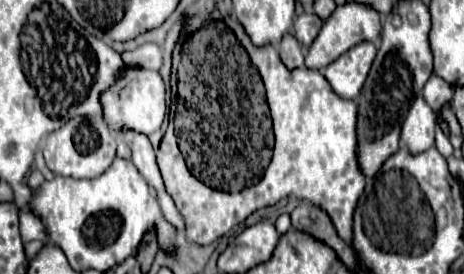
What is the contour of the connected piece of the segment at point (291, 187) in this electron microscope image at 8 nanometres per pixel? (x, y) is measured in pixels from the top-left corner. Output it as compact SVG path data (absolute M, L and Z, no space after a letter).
M232 16L224 17L227 26L235 33L235 37L239 39L239 43L247 49L253 65L259 69L259 75L265 83L265 91L269 93L269 109L271 109L271 119L273 119L273 131L275 131L275 149L273 149L273 159L263 175L263 179L259 181L259 185L243 189L239 193L225 193L225 191L217 191L211 189L207 185L203 185L199 179L195 179L191 175L191 171L185 165L185 159L179 151L177 145L177 137L174 130L174 115L176 111L175 102L169 107L168 117L170 118L168 128L161 141L161 147L157 151L157 165L161 169L163 181L165 181L165 189L167 193L173 197L177 209L181 211L185 225L187 225L187 239L195 241L199 245L209 245L213 241L217 241L219 237L227 235L235 225L243 223L251 213L255 213L261 207L271 207L275 203L279 203L283 197L297 197L301 201L313 203L315 207L321 207L333 221L337 233L341 235L341 239L345 243L351 243L351 225L353 225L353 211L357 205L359 195L363 193L365 187L365 175L357 163L357 105L351 99L343 99L339 97L329 81L313 69L295 69L289 71L279 55L277 49L267 45L267 47L255 47L249 37L245 35L243 27L239 25L239 21L235 21Z

